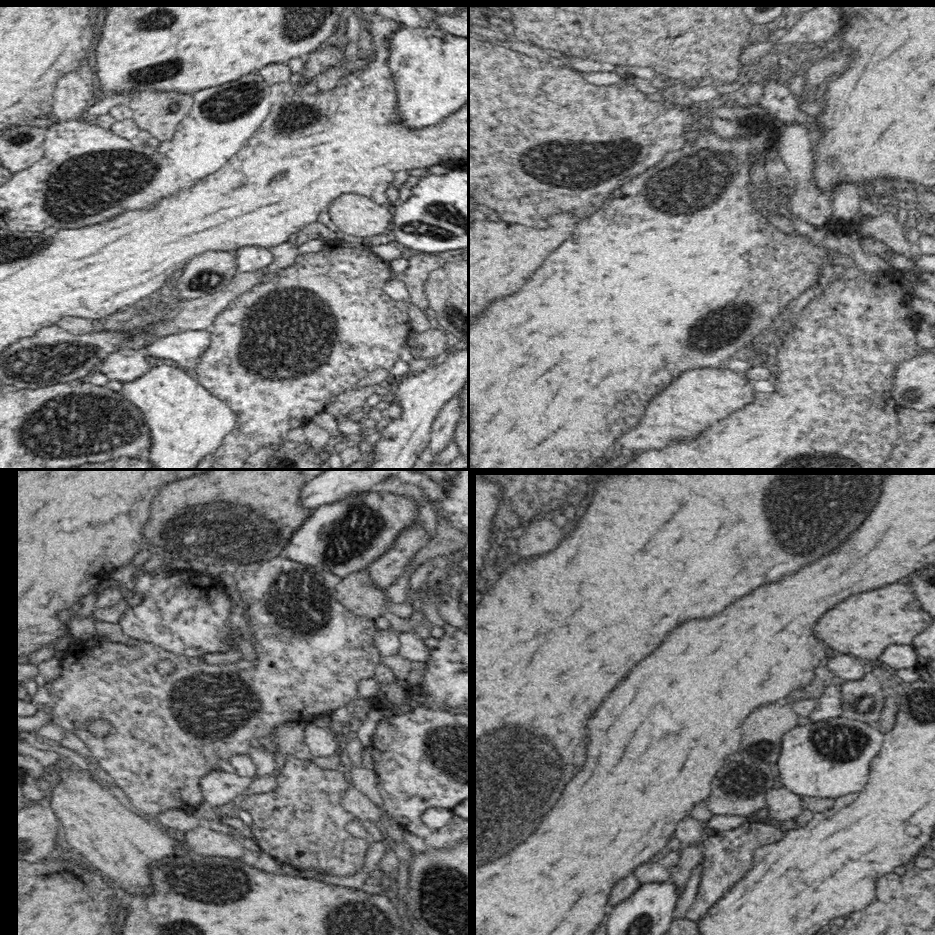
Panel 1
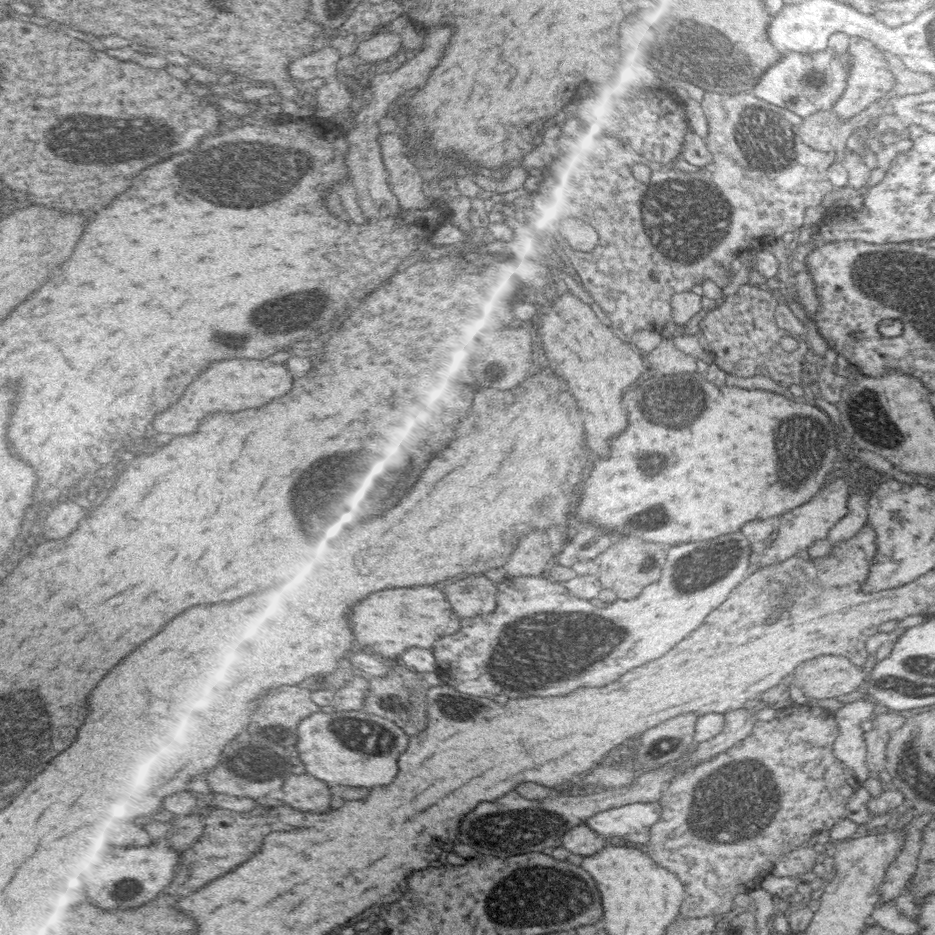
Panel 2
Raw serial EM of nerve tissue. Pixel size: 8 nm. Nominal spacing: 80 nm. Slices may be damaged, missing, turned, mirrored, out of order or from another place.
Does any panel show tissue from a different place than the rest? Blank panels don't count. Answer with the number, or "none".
none

